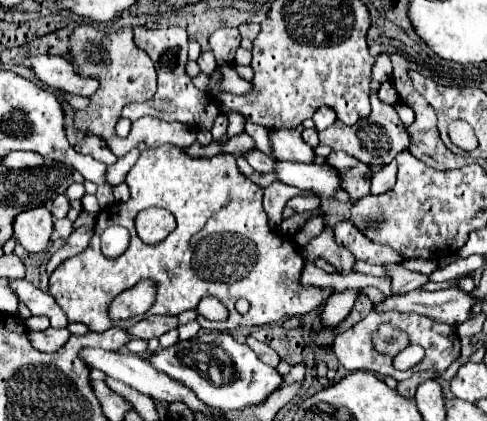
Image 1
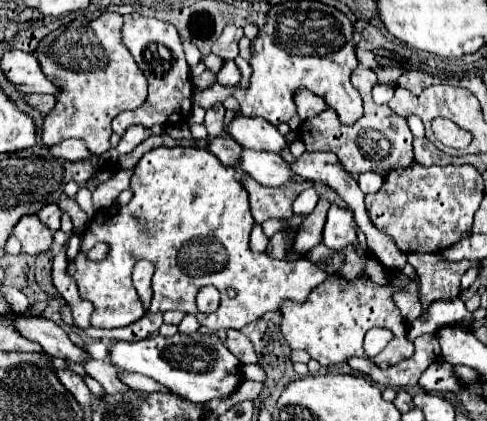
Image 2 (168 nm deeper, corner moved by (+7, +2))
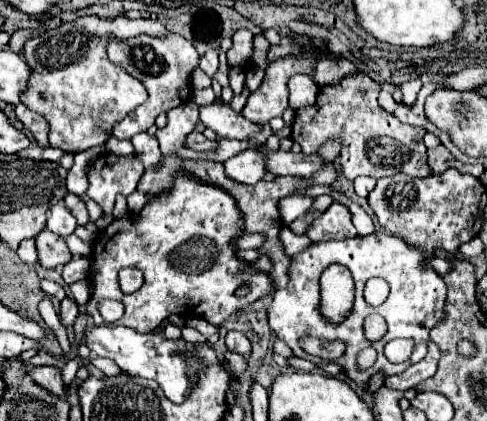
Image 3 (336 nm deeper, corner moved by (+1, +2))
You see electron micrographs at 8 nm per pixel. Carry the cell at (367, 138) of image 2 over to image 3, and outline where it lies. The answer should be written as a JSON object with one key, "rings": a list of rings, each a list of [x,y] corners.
{"rings":[[[365,74],[343,78],[333,86],[323,86],[315,106],[305,106],[295,112],[291,140],[301,144],[303,154],[315,154],[315,148],[319,148],[323,140],[331,140],[331,136],[341,138],[343,152],[339,154],[339,164],[349,180],[355,180],[357,176],[373,176],[379,180],[399,172],[413,178],[431,176],[433,172],[427,164],[427,148],[423,144],[427,130],[407,126],[385,112],[377,102],[377,94],[379,84]]]}

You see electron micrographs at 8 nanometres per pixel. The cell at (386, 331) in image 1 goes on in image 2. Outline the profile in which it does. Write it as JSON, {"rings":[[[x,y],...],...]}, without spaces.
{"rings":[[[345,252],[345,264],[337,272],[329,274],[329,280],[317,286],[303,304],[283,304],[281,332],[293,350],[305,350],[321,366],[329,366],[345,362],[351,356],[367,358],[363,350],[363,336],[367,330],[383,326],[389,328],[395,338],[381,354],[371,360],[375,364],[397,364],[399,360],[405,360],[413,354],[413,344],[407,340],[407,320],[391,300],[391,294],[401,288],[405,288],[405,284],[395,286],[387,278],[385,266],[373,256],[357,256],[355,252]]]}

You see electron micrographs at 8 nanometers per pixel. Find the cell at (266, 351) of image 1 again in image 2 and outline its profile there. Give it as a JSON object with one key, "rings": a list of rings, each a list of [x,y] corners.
{"rings":[[[227,330],[227,348],[237,356],[241,358],[241,362],[245,364],[257,364],[257,354],[253,350],[253,344],[251,340],[239,332],[239,330]]]}

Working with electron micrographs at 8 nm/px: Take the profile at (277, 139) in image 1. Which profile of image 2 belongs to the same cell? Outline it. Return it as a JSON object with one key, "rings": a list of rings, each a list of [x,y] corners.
{"rings":[[[235,116],[229,126],[231,138],[235,138],[243,148],[259,150],[259,152],[275,152],[289,148],[287,138],[277,130],[277,126],[269,124],[265,118],[245,118]]]}

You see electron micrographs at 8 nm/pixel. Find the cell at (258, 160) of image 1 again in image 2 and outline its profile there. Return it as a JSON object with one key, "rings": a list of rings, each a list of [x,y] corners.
{"rings":[[[221,136],[211,138],[207,150],[213,152],[213,154],[217,154],[217,158],[219,158],[225,166],[237,166],[237,164],[241,162],[241,152],[243,152],[243,148],[241,148],[241,146],[237,144],[237,140],[233,140],[231,136],[227,136],[227,138],[221,138]]]}

